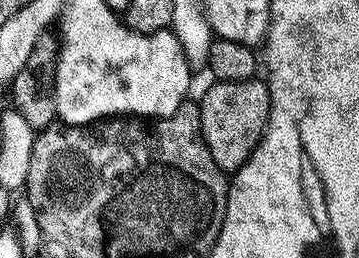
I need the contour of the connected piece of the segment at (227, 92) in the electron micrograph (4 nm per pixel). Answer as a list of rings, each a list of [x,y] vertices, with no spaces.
[[[257,77],[243,82],[215,81],[211,85],[198,102],[200,128],[212,160],[230,176],[247,162],[266,134],[270,124],[270,88]]]

